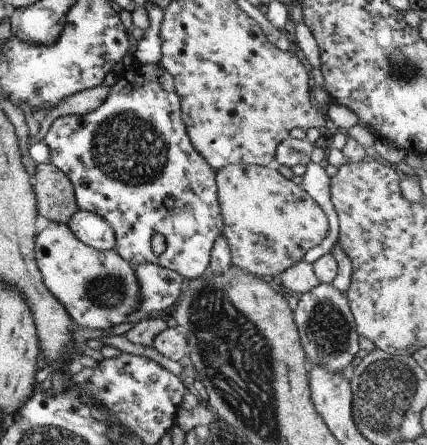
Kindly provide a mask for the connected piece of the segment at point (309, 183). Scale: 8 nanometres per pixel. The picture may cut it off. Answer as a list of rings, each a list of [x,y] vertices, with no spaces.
[[[311,162],[305,165],[300,187],[322,208],[328,220],[326,237],[303,255],[302,259],[309,264],[321,255],[329,253],[332,244],[338,238],[338,218],[330,201],[329,185],[330,177],[325,173],[324,168]]]

